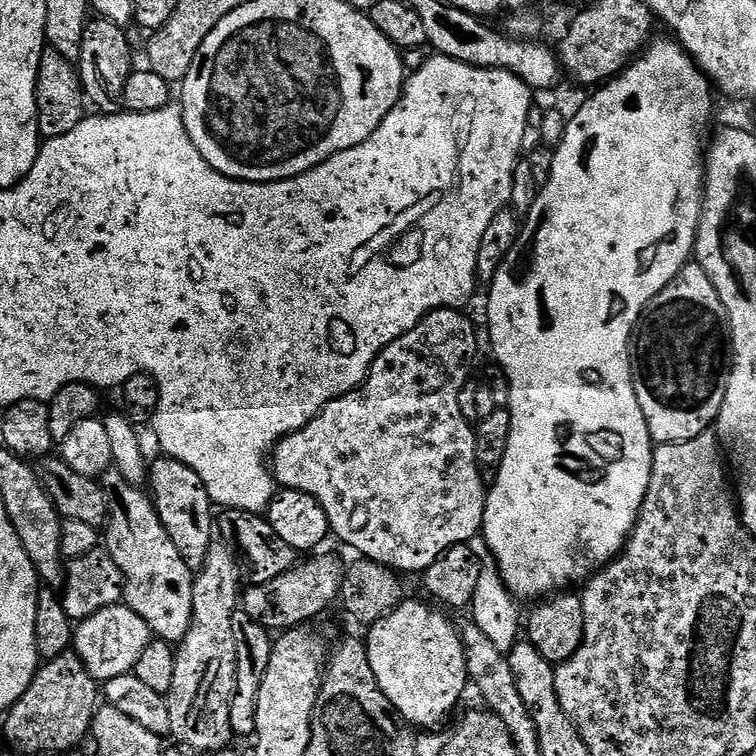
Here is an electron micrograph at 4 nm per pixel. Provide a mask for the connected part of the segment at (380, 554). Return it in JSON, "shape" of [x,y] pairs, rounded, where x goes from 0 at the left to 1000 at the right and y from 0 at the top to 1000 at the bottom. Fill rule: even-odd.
{"shape":[[[581,407],[548,431],[537,442],[532,442],[516,458],[511,458],[492,480],[492,488],[481,501],[480,508],[467,519],[439,529],[429,541],[417,550],[399,569],[373,579],[360,595],[357,618],[365,639],[372,647],[384,651],[410,653],[426,675],[431,675],[434,697],[440,710],[446,709],[455,720],[462,720],[480,739],[493,741],[508,746],[525,758],[550,757],[558,759],[585,731],[607,720],[618,720],[627,710],[636,708],[640,696],[640,664],[643,660],[643,642],[640,634],[632,627],[630,610],[630,574],[626,562],[616,553],[611,553],[608,522],[611,511],[620,507],[618,487],[623,484],[624,475],[630,471],[630,434],[612,418],[612,411],[601,407]]]}

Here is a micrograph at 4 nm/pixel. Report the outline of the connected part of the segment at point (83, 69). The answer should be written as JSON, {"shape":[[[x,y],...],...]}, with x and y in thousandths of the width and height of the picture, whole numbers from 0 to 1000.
{"shape":[[[131,24],[118,25],[111,33],[111,49],[106,62],[103,94],[111,115],[115,136],[122,138],[128,149],[153,151],[160,147],[160,134],[167,119],[167,103],[177,93],[175,85],[175,58],[169,54],[171,44],[157,37],[151,29]]]}

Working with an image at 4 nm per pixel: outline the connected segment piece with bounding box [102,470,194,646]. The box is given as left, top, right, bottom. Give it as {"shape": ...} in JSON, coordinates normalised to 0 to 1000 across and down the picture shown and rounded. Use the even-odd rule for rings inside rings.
{"shape":[[[152,622],[136,627],[135,644],[143,655],[143,690],[135,704],[135,720],[164,762],[163,798],[193,823],[205,845],[237,853],[254,821],[255,753],[225,717],[200,655],[167,638]]]}

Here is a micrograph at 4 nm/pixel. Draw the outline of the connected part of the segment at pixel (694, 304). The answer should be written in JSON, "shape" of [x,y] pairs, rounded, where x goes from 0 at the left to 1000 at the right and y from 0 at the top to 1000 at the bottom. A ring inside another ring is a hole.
{"shape":[[[906,349],[905,356],[853,405],[833,451],[833,470],[839,521],[844,521],[844,537],[849,537],[864,589],[913,585],[946,562],[968,497],[958,495],[968,492],[958,489],[960,474],[970,472],[968,433],[960,405],[955,405],[955,394],[950,394],[950,384],[944,384],[944,373],[939,373],[926,349]]]}

